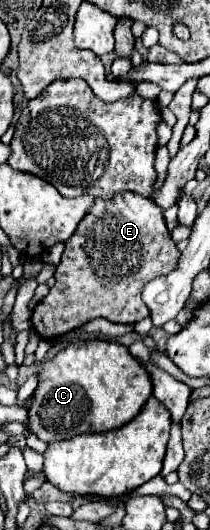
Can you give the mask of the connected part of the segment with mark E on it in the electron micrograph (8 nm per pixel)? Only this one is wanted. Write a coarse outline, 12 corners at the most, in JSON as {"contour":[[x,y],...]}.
{"contour":[[97,198],[35,306],[59,338],[149,316],[179,256],[163,210]]}

